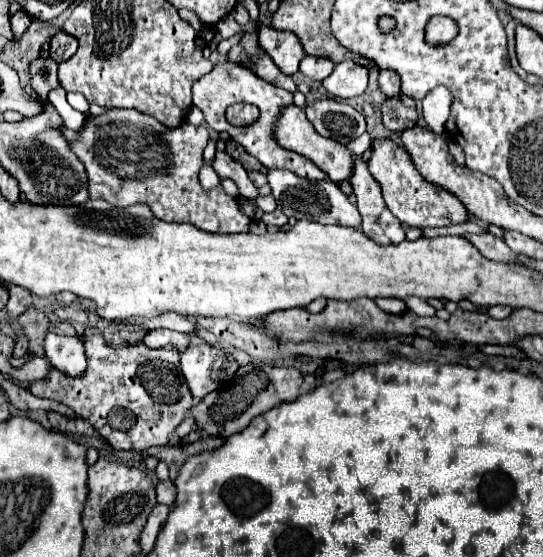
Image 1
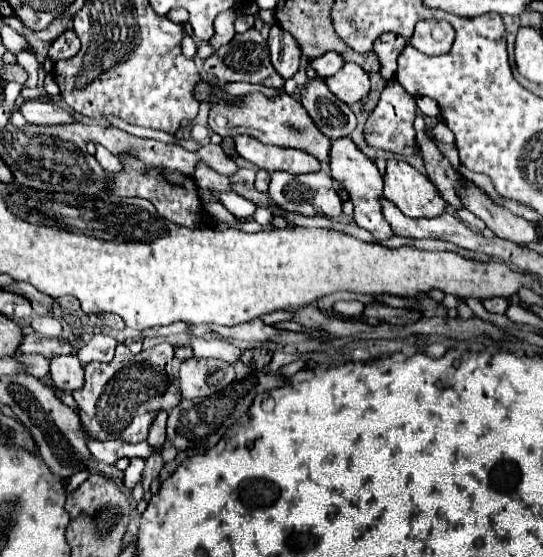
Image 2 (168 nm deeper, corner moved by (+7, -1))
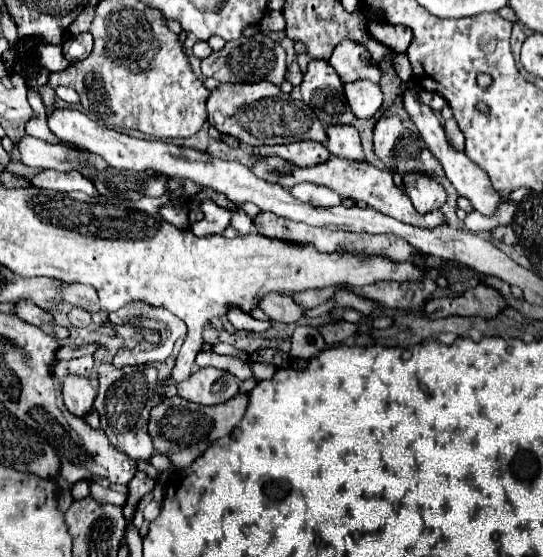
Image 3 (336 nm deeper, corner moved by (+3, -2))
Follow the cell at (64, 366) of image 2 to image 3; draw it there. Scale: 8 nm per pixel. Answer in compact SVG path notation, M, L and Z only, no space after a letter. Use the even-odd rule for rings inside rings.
M71 374L63 380L61 388L63 388L65 406L73 416L85 418L93 410L93 402L95 402L97 392L93 390L93 386L87 378Z

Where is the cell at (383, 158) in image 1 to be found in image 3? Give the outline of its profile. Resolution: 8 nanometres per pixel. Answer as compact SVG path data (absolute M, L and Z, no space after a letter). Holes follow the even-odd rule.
M409 174L403 180L407 184L407 196L411 198L417 212L427 214L439 210L445 204L447 196L443 186L437 180L421 174Z

